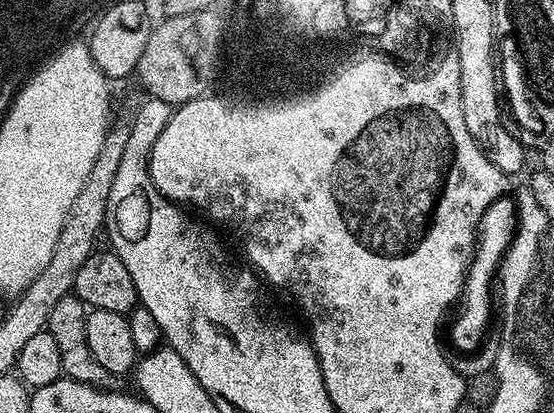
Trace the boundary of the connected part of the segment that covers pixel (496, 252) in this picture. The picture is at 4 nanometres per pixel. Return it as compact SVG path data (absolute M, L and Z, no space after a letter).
M510 196L497 198L485 209L479 226L478 241L475 243L474 255L470 266L466 270L466 280L463 286L460 302L460 314L452 324L450 330L450 344L464 351L472 351L480 344L490 324L491 312L494 309L490 284L497 277L502 259L505 257L509 246L514 241L514 234L518 228L518 209L515 199Z

